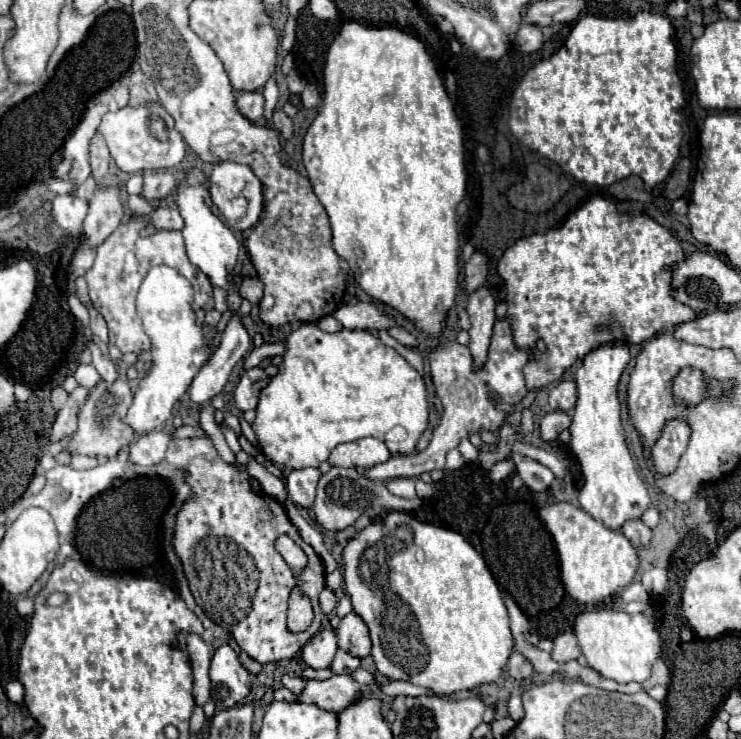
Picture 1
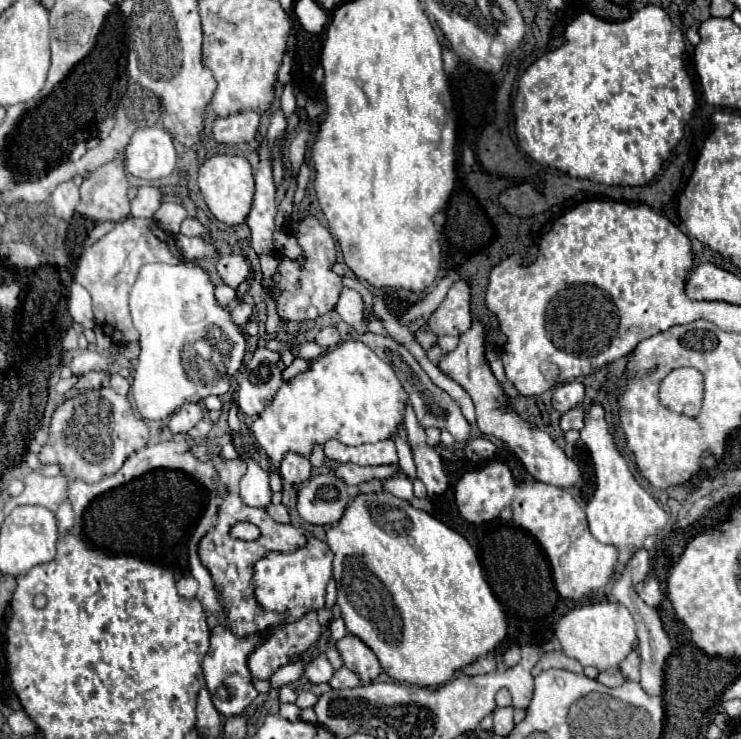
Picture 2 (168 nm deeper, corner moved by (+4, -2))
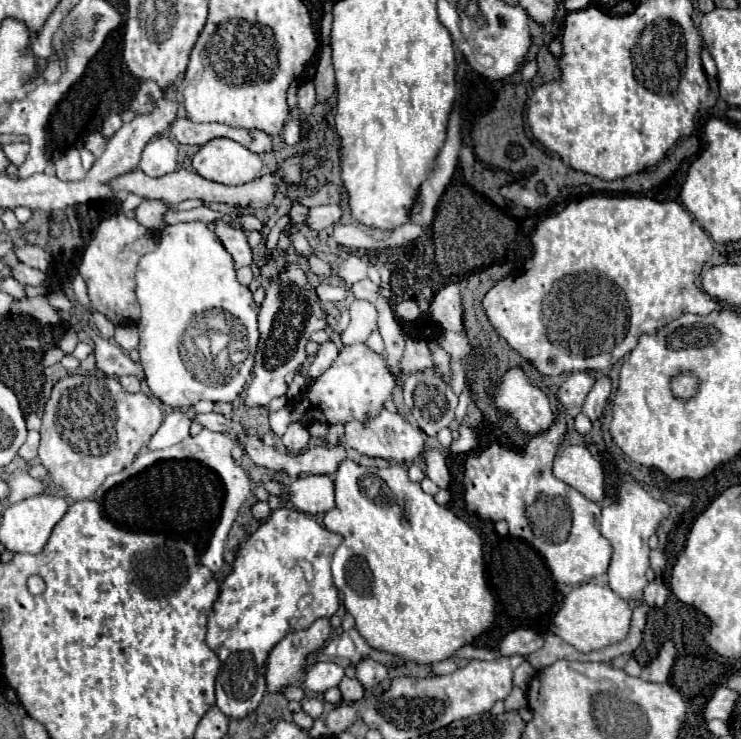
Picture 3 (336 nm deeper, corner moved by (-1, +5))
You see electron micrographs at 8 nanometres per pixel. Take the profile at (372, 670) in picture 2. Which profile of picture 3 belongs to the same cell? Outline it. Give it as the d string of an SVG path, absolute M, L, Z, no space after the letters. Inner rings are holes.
M362 658L356 664L356 678L364 684L364 688L372 688L388 678L388 668L374 658Z

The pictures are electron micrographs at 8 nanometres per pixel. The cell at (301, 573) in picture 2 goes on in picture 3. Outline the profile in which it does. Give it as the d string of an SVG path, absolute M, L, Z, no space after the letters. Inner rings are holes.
M280 508L272 512L270 520L260 524L248 540L240 544L232 574L226 576L220 598L208 616L208 644L216 646L220 658L220 672L216 678L216 706L230 718L244 718L260 704L266 692L264 664L272 646L288 632L308 628L316 618L332 616L340 604L338 590L330 584L330 562L334 550L342 544L342 536L328 532L304 512Z

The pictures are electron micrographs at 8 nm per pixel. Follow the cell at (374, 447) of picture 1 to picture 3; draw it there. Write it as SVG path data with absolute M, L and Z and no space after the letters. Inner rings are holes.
M384 410L376 418L372 418L368 422L368 428L364 428L360 422L346 422L344 436L340 436L340 444L344 448L352 448L352 450L356 450L364 456L372 456L372 458L386 458L386 460L398 462L398 464L408 464L408 462L416 460L424 450L424 440L426 440L426 434L420 428L414 428L404 416L392 414L388 410Z

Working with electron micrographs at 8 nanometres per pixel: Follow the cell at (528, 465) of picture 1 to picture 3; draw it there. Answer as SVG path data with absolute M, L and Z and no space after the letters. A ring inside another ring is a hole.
M453 420L450 423L449 428L460 432L460 438L458 438L456 442L452 442L452 446L450 446L450 450L452 450L454 454L460 454L460 452L470 452L472 448L476 448L476 446L478 446L478 432L476 432L474 428L463 425L459 426L456 420Z

